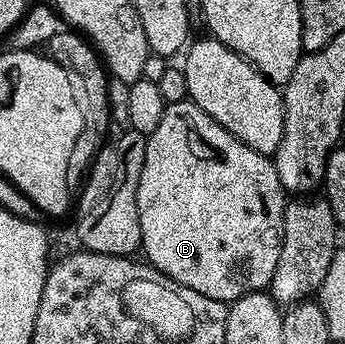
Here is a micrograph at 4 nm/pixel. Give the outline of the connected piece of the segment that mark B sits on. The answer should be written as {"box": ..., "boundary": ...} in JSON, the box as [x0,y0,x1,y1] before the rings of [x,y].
{"box":[137,99,287,303],"boundary":[[[188,99],[179,103],[168,103],[163,111],[163,119],[159,119],[159,127],[148,134],[145,139],[145,154],[143,155],[143,171],[139,175],[137,188],[137,214],[141,228],[141,249],[146,253],[148,264],[163,275],[175,279],[183,287],[191,287],[191,291],[199,291],[199,295],[207,295],[207,299],[219,299],[226,303],[238,301],[248,293],[259,293],[268,290],[273,283],[275,263],[279,263],[281,244],[283,243],[283,219],[287,194],[281,185],[279,175],[275,171],[272,160],[259,151],[251,151],[235,135],[231,135],[207,111],[200,109],[194,101]]]}

